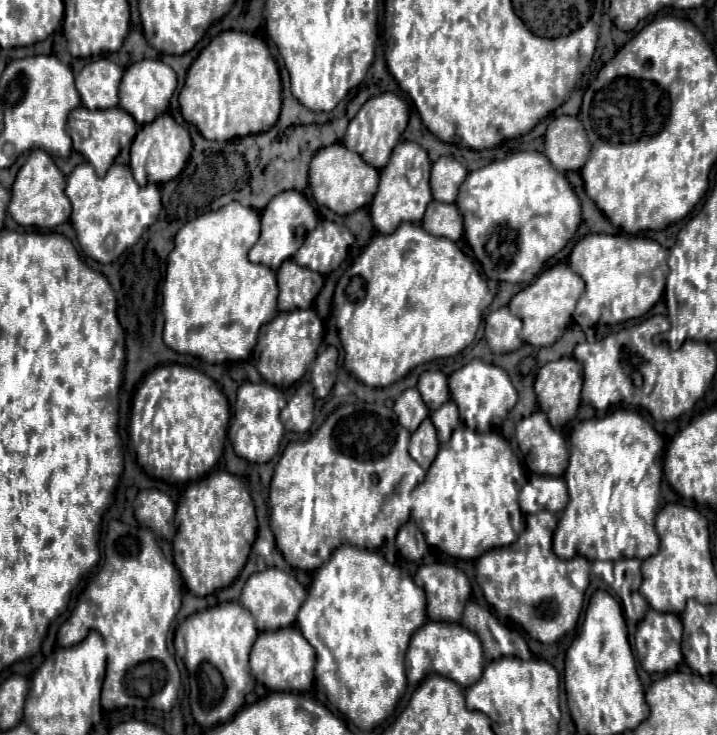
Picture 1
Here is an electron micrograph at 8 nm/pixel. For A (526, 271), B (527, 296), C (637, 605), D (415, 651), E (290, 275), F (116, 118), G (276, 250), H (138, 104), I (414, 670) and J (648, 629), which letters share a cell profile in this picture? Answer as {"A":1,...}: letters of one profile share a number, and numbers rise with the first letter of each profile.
{"A":1,"B":2,"C":3,"D":4,"E":5,"F":6,"G":7,"H":8,"I":4,"J":9}

